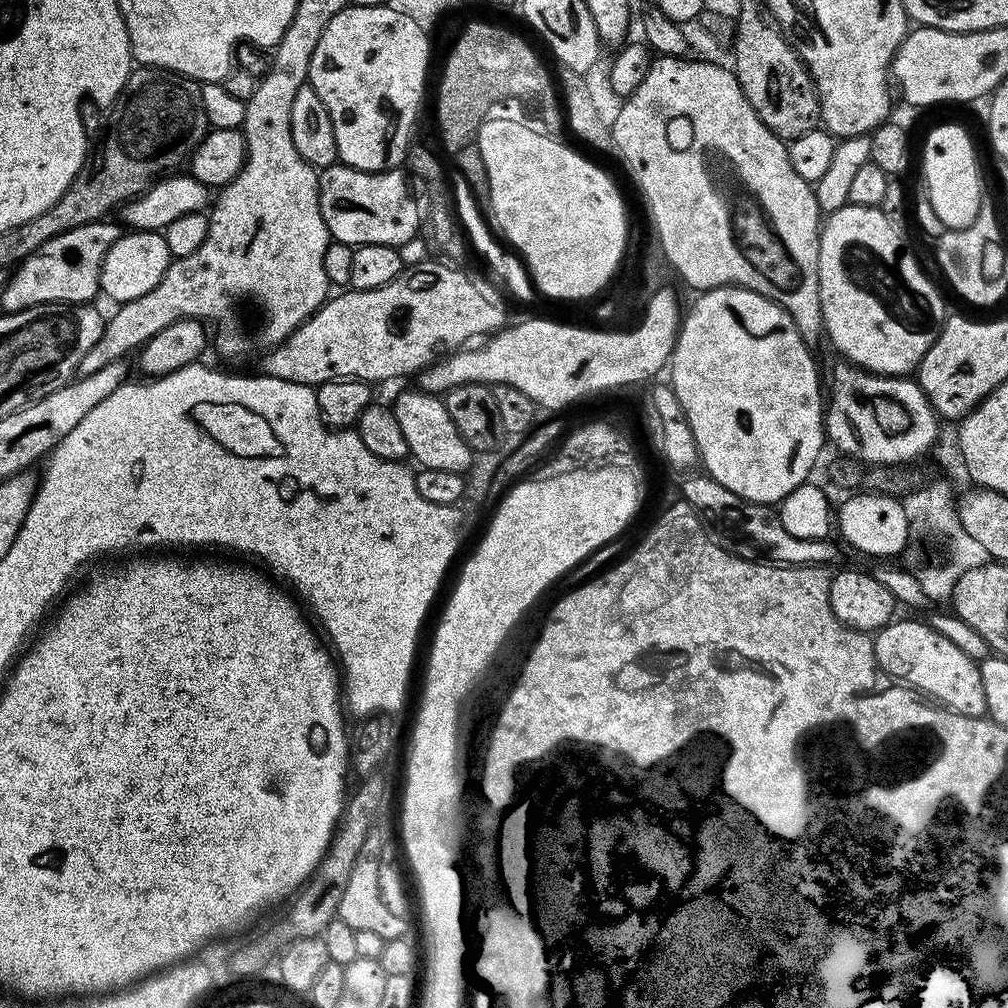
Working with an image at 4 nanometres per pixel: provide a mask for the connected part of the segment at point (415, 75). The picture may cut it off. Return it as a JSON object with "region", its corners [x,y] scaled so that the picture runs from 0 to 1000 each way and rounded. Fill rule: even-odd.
{"region":[[[346,6],[331,14],[331,18],[327,18],[327,22],[319,30],[319,38],[315,38],[315,46],[312,46],[312,54],[308,58],[306,66],[305,82],[309,83],[315,97],[319,97],[319,105],[323,105],[327,121],[331,121],[331,141],[336,162],[360,171],[383,171],[387,167],[397,167],[402,162],[407,140],[410,138],[409,126],[413,123],[413,114],[417,111],[417,98],[421,95],[421,78],[425,75],[425,37],[426,33],[418,29],[414,22],[384,6],[376,8]]]}

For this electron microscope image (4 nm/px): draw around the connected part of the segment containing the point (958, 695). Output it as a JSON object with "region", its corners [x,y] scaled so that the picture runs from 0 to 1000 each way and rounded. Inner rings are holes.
{"region":[[[886,614],[868,628],[869,657],[890,676],[904,681],[936,701],[955,710],[976,710],[976,686],[972,664],[942,633],[931,629],[924,618],[913,615]]]}

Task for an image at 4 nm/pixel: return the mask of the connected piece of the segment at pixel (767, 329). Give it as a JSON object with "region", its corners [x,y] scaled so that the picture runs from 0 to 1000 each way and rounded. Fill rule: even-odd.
{"region":[[[723,284],[721,286],[704,286],[693,291],[694,294],[687,302],[687,307],[682,307],[681,313],[678,314],[674,330],[671,334],[671,341],[667,345],[667,356],[665,358],[665,369],[667,365],[667,377],[665,376],[665,384],[669,387],[669,391],[673,395],[673,399],[677,403],[679,412],[683,414],[683,426],[690,440],[691,451],[695,459],[699,460],[701,468],[699,468],[705,475],[712,478],[714,481],[720,483],[722,486],[732,490],[733,493],[740,494],[742,497],[752,498],[753,500],[761,500],[763,502],[771,501],[778,496],[781,490],[791,484],[792,481],[799,479],[805,472],[803,472],[814,446],[816,440],[819,440],[819,426],[817,424],[817,414],[819,412],[819,401],[815,396],[815,389],[813,393],[813,369],[810,366],[810,357],[806,354],[807,346],[798,338],[796,331],[792,327],[792,323],[784,315],[784,312],[776,304],[772,304],[772,300],[768,300],[764,296],[760,296],[756,292],[752,292],[748,288],[740,288],[739,286],[732,286]]]}

